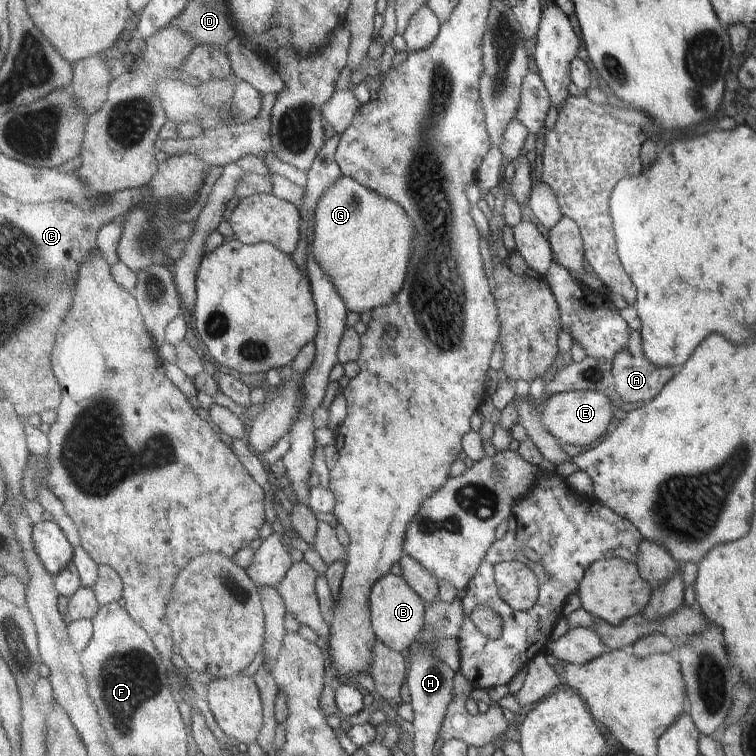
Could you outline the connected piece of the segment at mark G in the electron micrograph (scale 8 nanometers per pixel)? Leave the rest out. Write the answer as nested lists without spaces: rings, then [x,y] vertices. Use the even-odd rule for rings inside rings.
[[[343,175],[329,186],[321,197],[316,210],[312,251],[320,267],[332,278],[335,288],[343,297],[346,307],[359,315],[365,310],[390,305],[403,290],[414,254],[414,234],[416,230],[410,216],[399,203],[385,198]]]

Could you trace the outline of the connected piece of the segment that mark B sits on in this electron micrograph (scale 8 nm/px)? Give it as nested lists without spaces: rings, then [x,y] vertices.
[[[389,573],[380,578],[370,596],[372,625],[376,637],[388,647],[399,652],[409,650],[422,632],[426,621],[426,607],[422,598],[402,576]]]

